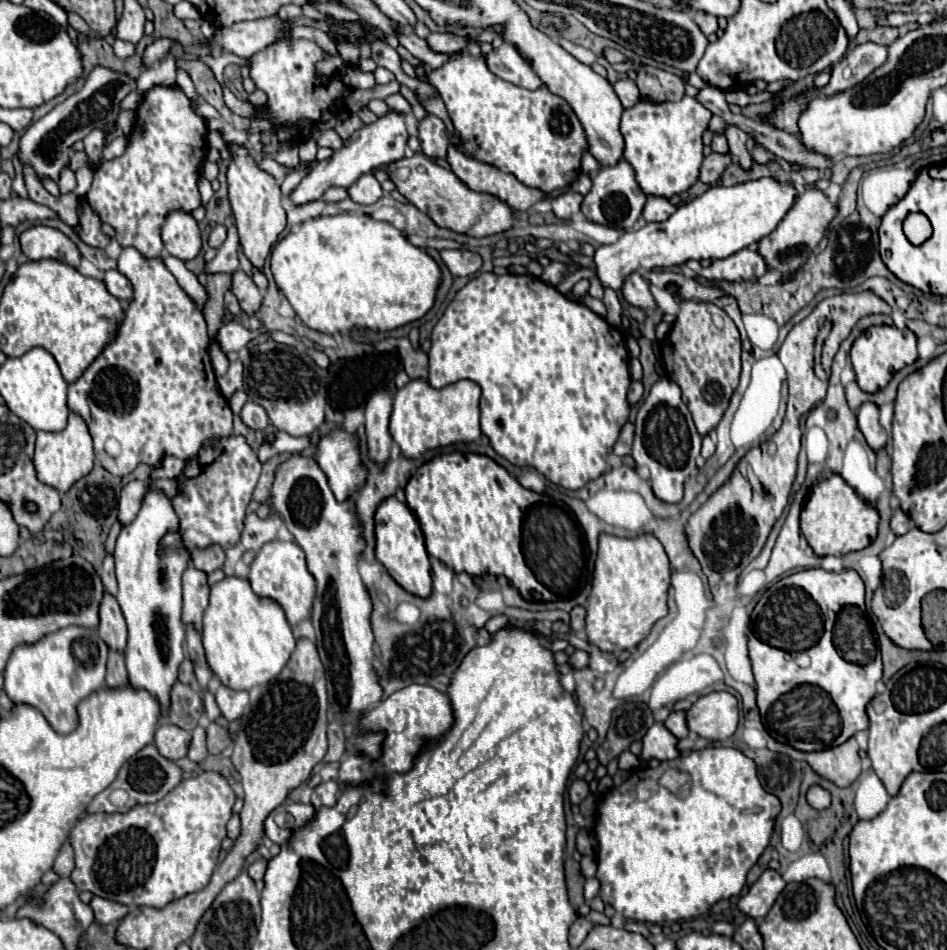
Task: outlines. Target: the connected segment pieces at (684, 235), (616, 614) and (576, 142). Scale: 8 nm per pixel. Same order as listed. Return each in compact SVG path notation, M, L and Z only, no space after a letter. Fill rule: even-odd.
M759 178L759 180L747 180L735 186L713 186L705 194L693 198L691 202L681 204L675 214L671 214L665 222L647 222L641 230L625 232L615 244L601 246L595 252L595 270L603 282L603 286L609 286L613 290L619 290L625 282L625 278L635 272L639 266L643 270L653 268L669 268L669 266L681 266L687 260L717 260L727 258L743 248L747 248L753 242L759 242L763 236L769 236L777 224L783 220L783 216L793 206L795 198L799 196L797 188L791 182L777 182L775 178Z
M651 534L637 538L599 536L595 580L587 604L587 638L605 652L621 652L637 646L659 618L667 616L667 590L671 564L661 542Z
M467 44L467 48L463 48L463 54L457 54L441 68L431 70L429 82L437 88L441 100L445 102L453 128L461 138L461 144L457 148L465 156L495 166L501 172L509 172L529 188L543 190L547 184L547 190L543 192L563 190L575 180L575 172L579 172L581 168L581 152L587 148L587 138L573 108L561 96L555 96L545 84L537 90L527 90L501 80L487 68L477 44Z

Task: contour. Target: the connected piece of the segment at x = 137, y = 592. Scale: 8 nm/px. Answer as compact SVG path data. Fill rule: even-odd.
M147 492L143 506L137 514L137 518L123 526L115 544L115 564L117 564L117 582L119 582L119 592L117 592L117 602L123 610L123 616L127 620L127 648L125 648L125 660L127 660L127 670L129 670L129 680L131 686L135 688L145 688L149 690L161 704L163 710L169 706L169 692L171 686L177 682L177 670L179 664L183 662L183 638L185 638L185 628L181 624L181 574L189 564L187 552L175 552L167 550L163 556L159 556L159 540L169 532L179 526L179 518L173 510L173 504L165 492Z

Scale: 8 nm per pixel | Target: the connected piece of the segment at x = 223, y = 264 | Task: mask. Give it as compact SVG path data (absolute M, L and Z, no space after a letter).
M235 224L227 226L227 240L221 248L217 248L217 256L205 266L205 272L233 272L233 268L239 268L237 252L241 250L239 236Z

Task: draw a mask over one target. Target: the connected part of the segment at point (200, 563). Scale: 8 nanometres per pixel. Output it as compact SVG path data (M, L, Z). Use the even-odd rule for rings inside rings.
M209 546L207 550L195 550L195 552L191 552L191 562L197 570L211 574L213 570L223 566L225 552L221 546Z

